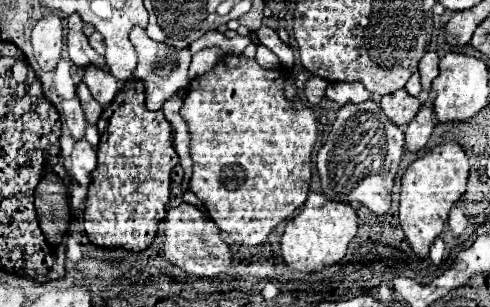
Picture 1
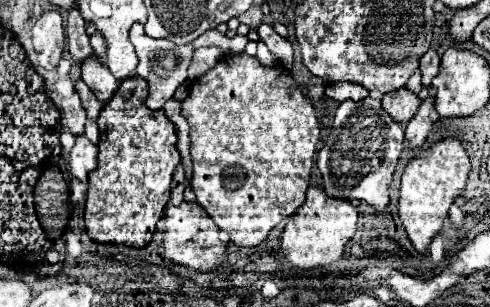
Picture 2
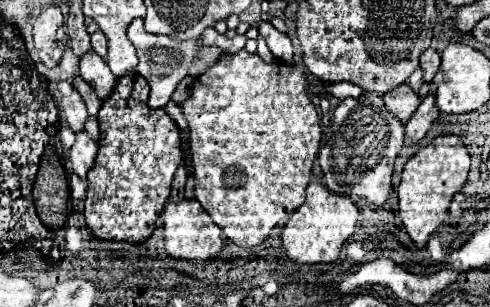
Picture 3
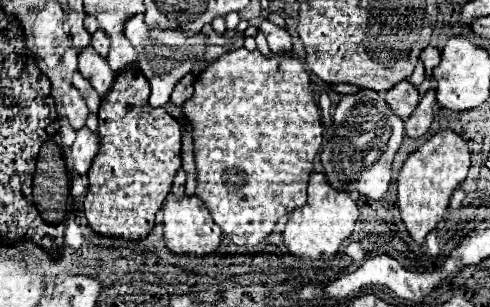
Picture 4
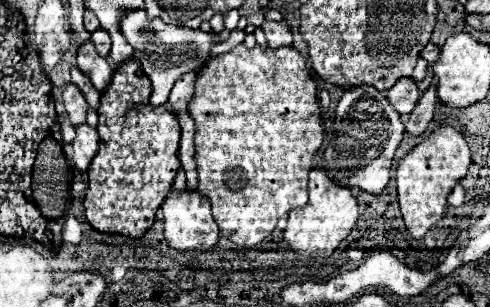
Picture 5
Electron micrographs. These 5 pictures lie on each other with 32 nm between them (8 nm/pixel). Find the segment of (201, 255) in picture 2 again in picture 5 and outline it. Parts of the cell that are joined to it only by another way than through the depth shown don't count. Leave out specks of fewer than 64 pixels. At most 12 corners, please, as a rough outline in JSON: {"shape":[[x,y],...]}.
{"shape":[[170,190],[160,206],[176,250],[208,250],[220,230],[198,190]]}

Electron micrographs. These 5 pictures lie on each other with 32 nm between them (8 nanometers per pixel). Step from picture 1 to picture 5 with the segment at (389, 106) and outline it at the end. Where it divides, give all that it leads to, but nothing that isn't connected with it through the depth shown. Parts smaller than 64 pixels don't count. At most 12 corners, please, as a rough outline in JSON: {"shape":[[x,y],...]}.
{"shape":[[412,78],[386,94],[398,114],[410,114],[420,98]]}

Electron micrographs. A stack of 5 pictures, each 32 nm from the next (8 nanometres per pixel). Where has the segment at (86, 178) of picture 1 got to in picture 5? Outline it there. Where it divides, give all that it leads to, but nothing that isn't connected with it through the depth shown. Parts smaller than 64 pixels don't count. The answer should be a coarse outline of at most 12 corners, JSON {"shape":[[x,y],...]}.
{"shape":[[76,126],[72,162],[86,170],[98,152],[98,130]]}

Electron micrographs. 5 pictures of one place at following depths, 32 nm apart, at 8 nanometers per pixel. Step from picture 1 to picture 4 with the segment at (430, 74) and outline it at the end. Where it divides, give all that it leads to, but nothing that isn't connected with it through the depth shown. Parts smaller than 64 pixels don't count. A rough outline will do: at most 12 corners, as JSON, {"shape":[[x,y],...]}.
{"shape":[[428,46],[420,60],[426,66],[426,76],[432,74],[432,68],[440,62],[440,50]]}

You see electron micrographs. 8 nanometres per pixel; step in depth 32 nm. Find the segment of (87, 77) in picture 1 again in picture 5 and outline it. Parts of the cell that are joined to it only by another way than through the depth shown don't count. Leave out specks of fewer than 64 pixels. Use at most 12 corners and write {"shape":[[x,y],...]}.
{"shape":[[92,40],[78,48],[78,68],[102,92],[112,68]]}

